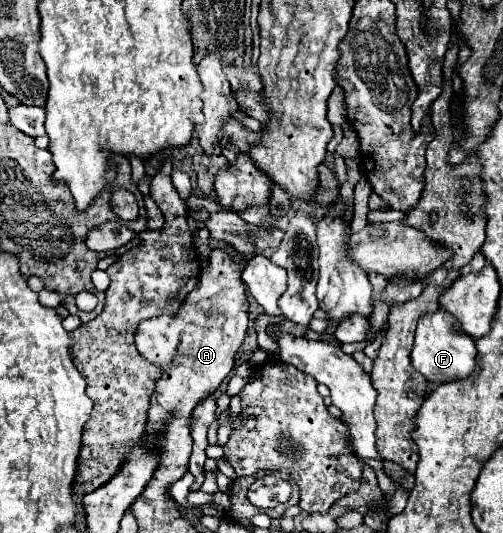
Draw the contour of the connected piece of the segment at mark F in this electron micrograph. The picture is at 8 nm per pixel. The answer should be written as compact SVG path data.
M437 310L435 314L427 314L419 318L411 351L411 364L429 382L445 384L453 380L465 380L471 376L471 372L475 372L475 366L477 366L475 340L463 330L459 330L455 324L457 320L443 310Z

